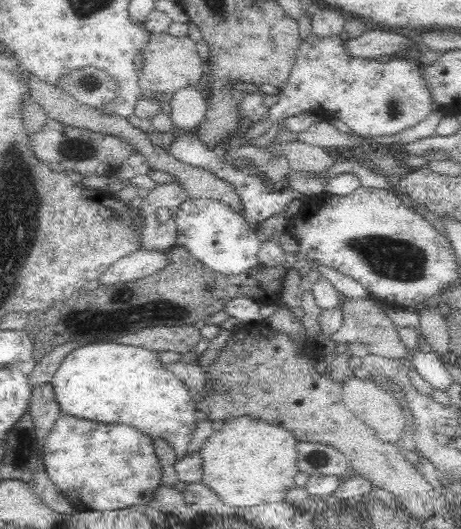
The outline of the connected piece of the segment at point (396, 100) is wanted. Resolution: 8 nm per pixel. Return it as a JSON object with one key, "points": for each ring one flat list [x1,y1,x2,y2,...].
{"points":[[312,33,299,42,290,81,279,93,279,98,280,101,269,109,266,120,247,122,244,127,246,144,270,131,274,124,303,112,332,115,344,122,354,135,373,138,389,137,414,127,438,107,424,82,421,66,401,58,378,62,348,56,344,38,335,35,320,39]]}

